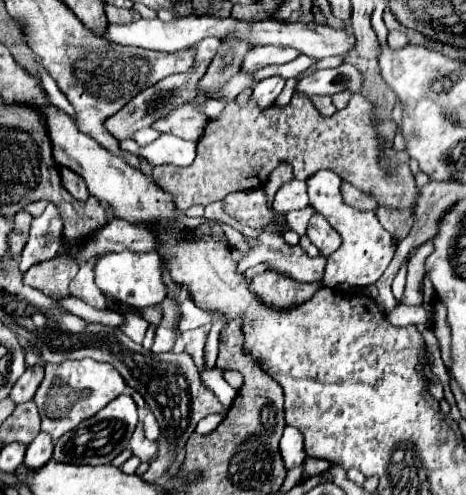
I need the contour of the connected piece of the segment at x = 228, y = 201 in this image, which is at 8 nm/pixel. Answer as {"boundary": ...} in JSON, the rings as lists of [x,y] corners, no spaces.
{"boundary":[[[263,190],[255,192],[231,192],[223,200],[223,210],[243,226],[265,232],[267,226],[275,224],[273,212],[267,208],[267,196]]]}

